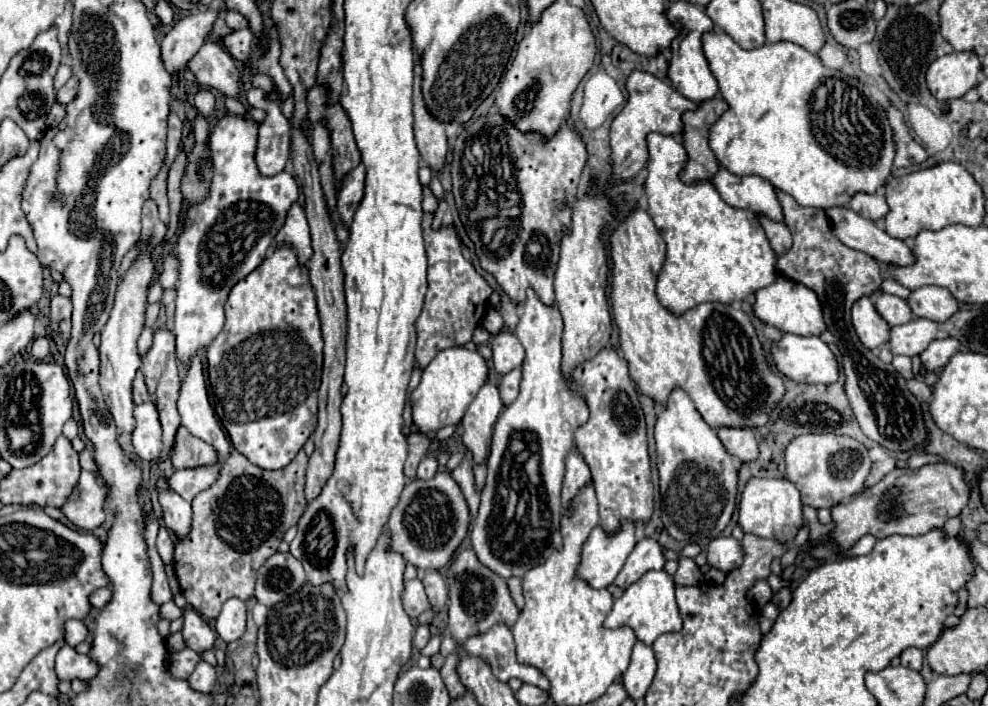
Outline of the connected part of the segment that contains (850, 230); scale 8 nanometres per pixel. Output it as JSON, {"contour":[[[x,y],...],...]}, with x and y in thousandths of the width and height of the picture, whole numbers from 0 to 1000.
{"contour":[[[846,293],[846,296],[838,296],[838,310],[842,316],[842,327],[846,330],[846,336],[866,353],[866,356],[872,356],[877,361],[881,361],[883,367],[895,373],[895,375],[909,375],[909,378],[919,378],[923,375],[927,367],[925,367],[925,358],[921,353],[921,347],[917,341],[911,341],[911,339],[905,339],[901,336],[895,324],[887,322],[885,313],[879,313],[877,307],[870,307],[868,302],[864,302],[860,293]]]}

